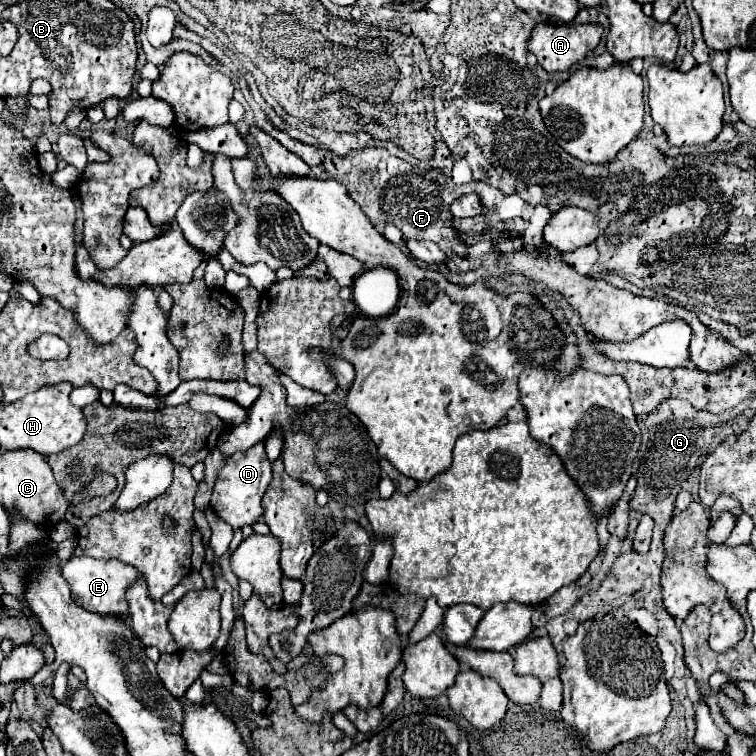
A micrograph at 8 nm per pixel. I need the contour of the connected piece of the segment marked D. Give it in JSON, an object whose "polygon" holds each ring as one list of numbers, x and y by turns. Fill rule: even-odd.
{"polygon":[[256,443,252,449,240,451,226,461,222,471,218,473,212,499,210,499,210,507,216,511,220,519,230,523,234,529,240,529,244,525,254,525,262,517,260,501,270,481,272,481,272,465,266,457,264,443]]}

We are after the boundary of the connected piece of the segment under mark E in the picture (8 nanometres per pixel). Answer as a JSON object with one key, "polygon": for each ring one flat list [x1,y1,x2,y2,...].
{"polygon":[[72,557,64,563,62,577,70,585,72,599,76,599,80,607,100,613,100,615,110,613,110,615,128,617,128,605,124,599,124,591,136,577,140,577,140,573,134,567,122,563,120,559,104,561,104,559,92,559,92,557]]}

